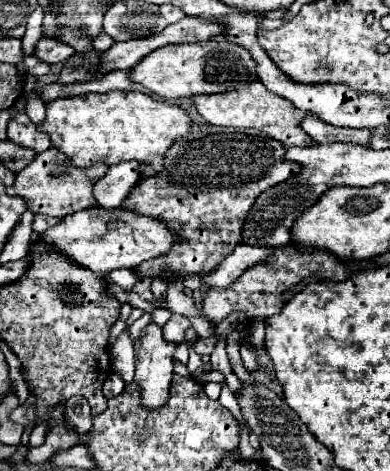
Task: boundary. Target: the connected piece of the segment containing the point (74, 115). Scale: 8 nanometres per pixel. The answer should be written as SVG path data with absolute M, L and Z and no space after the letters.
M108 91L84 93L46 103L46 119L38 129L48 133L52 145L66 153L76 167L92 167L98 161L116 165L120 161L136 159L158 171L166 151L180 137L190 133L192 119L182 107L156 101L140 91Z

